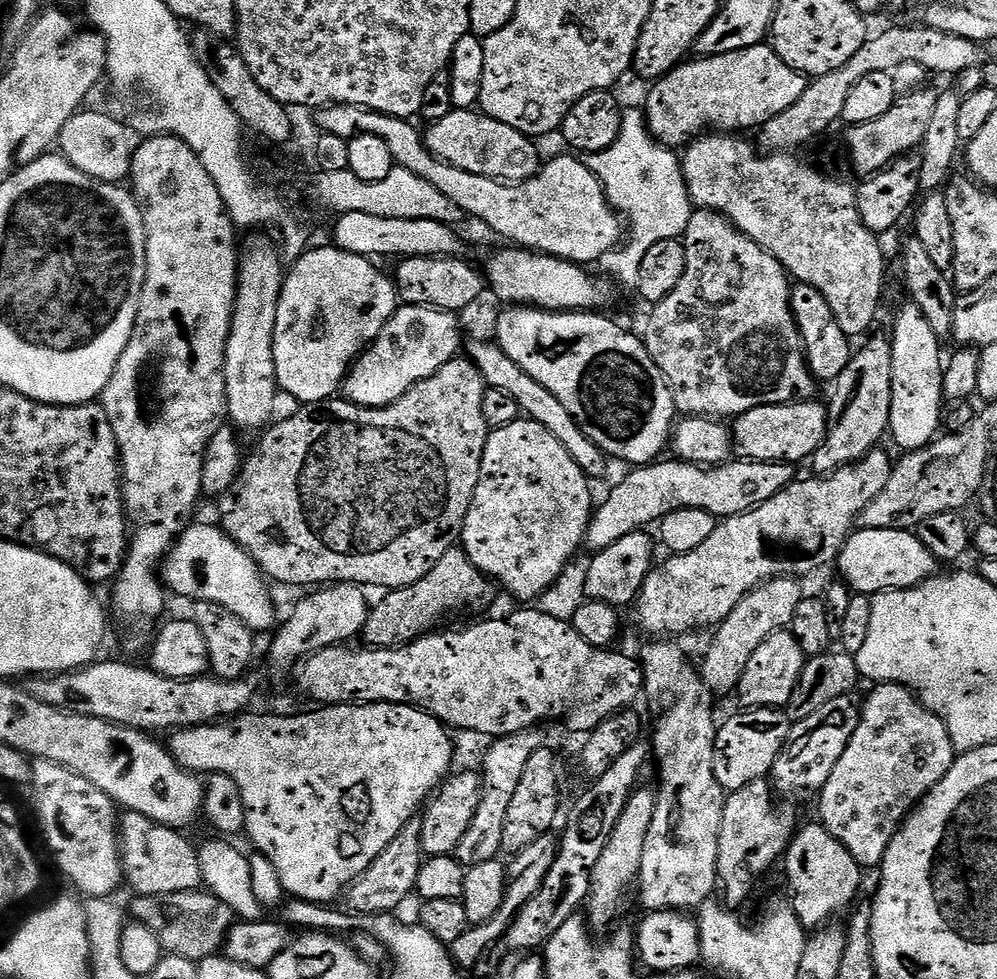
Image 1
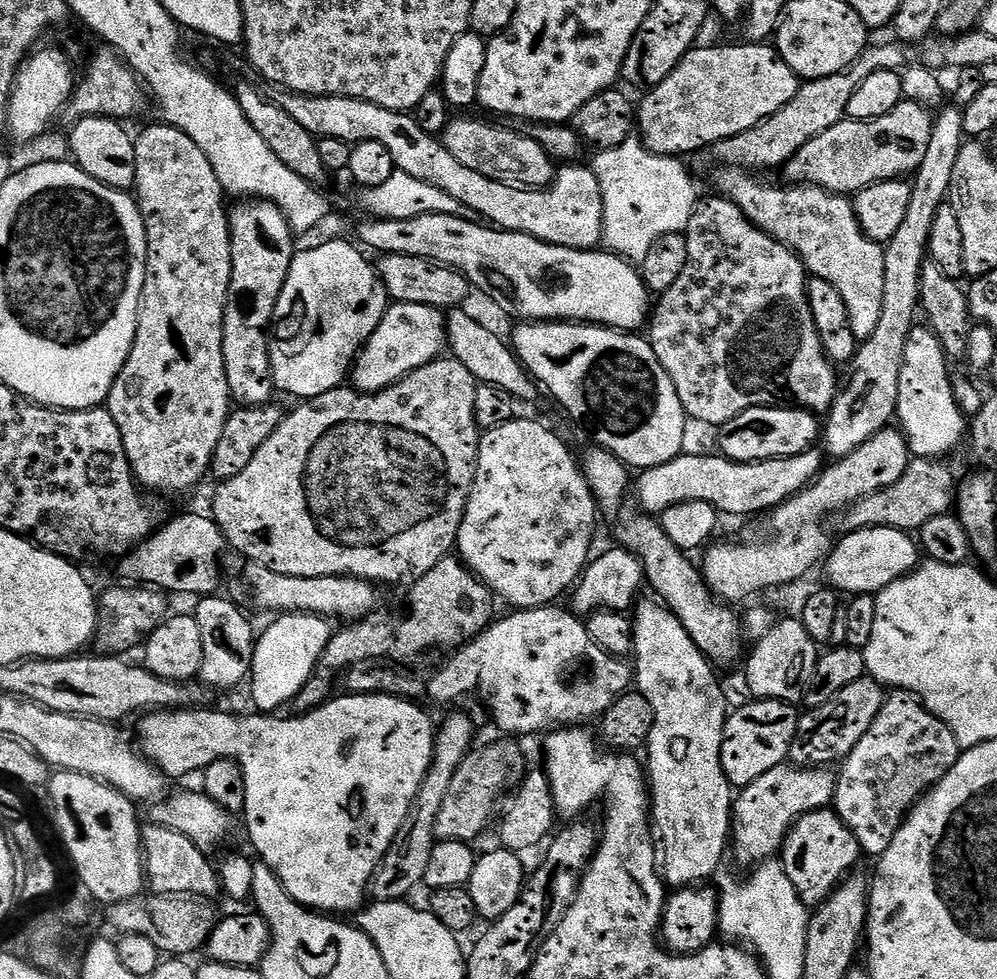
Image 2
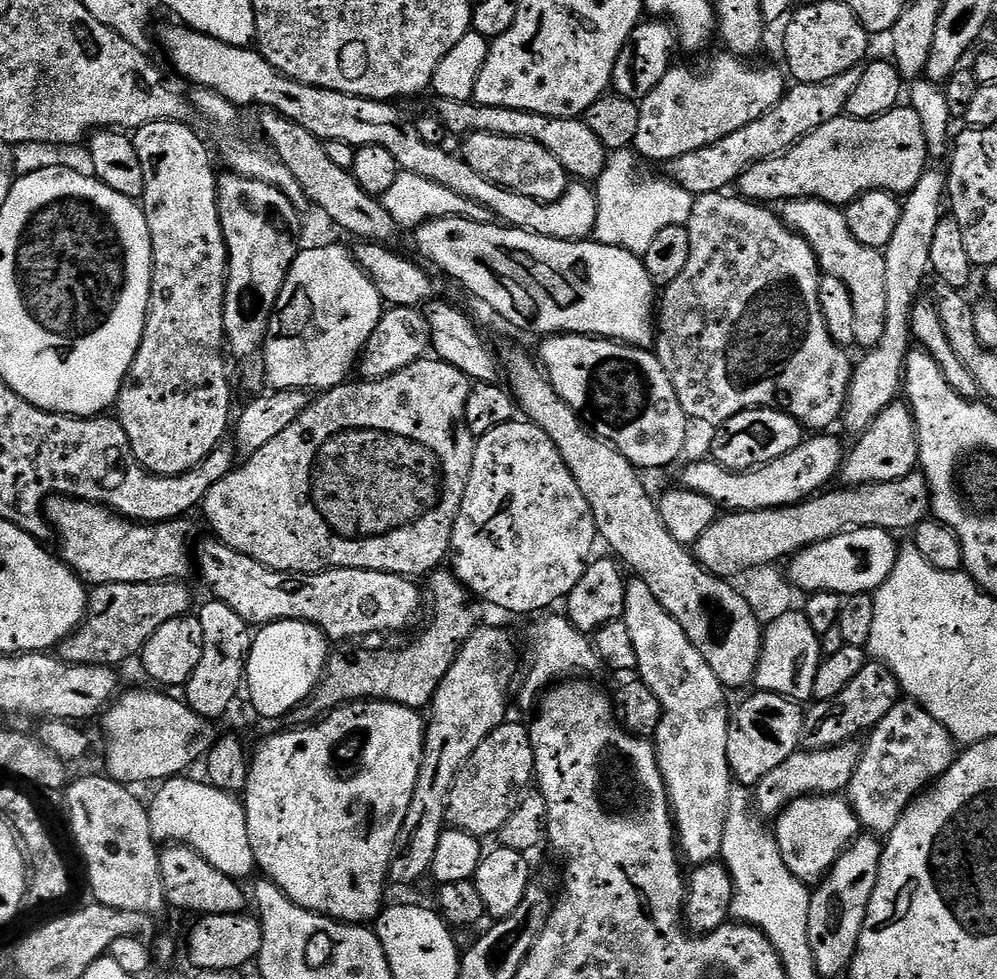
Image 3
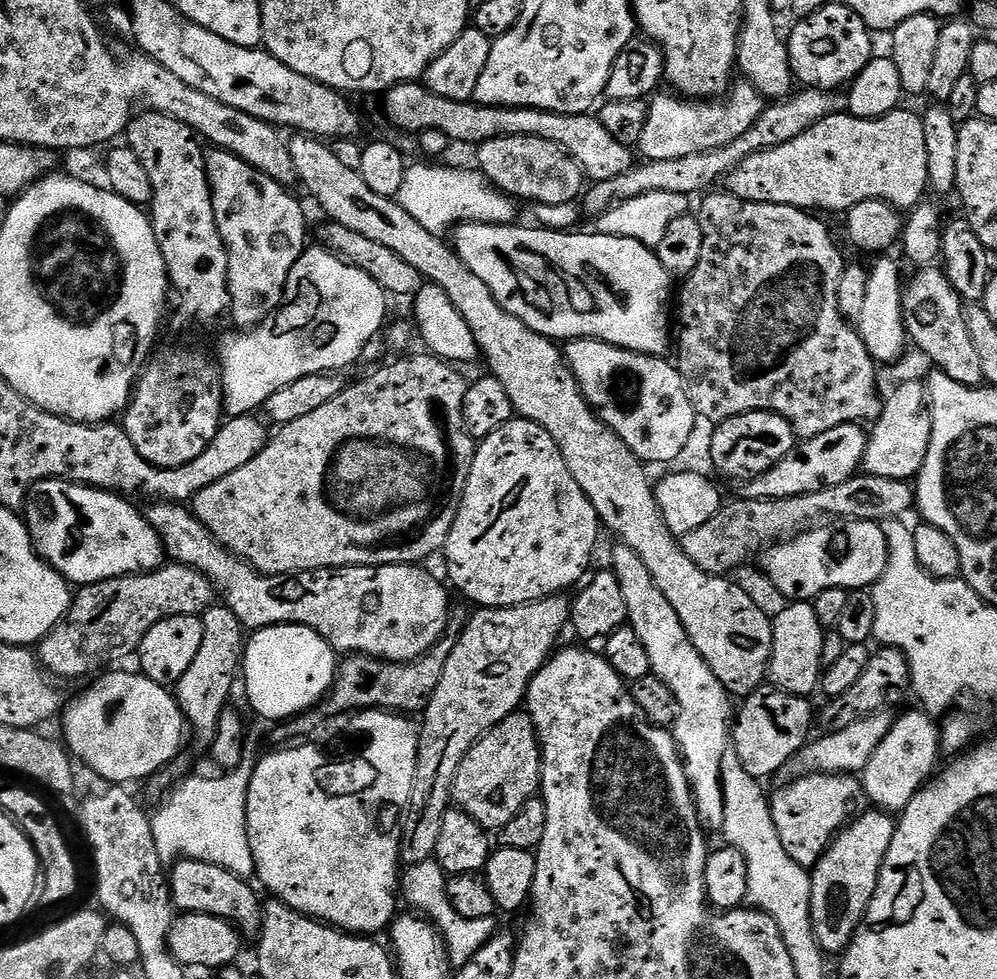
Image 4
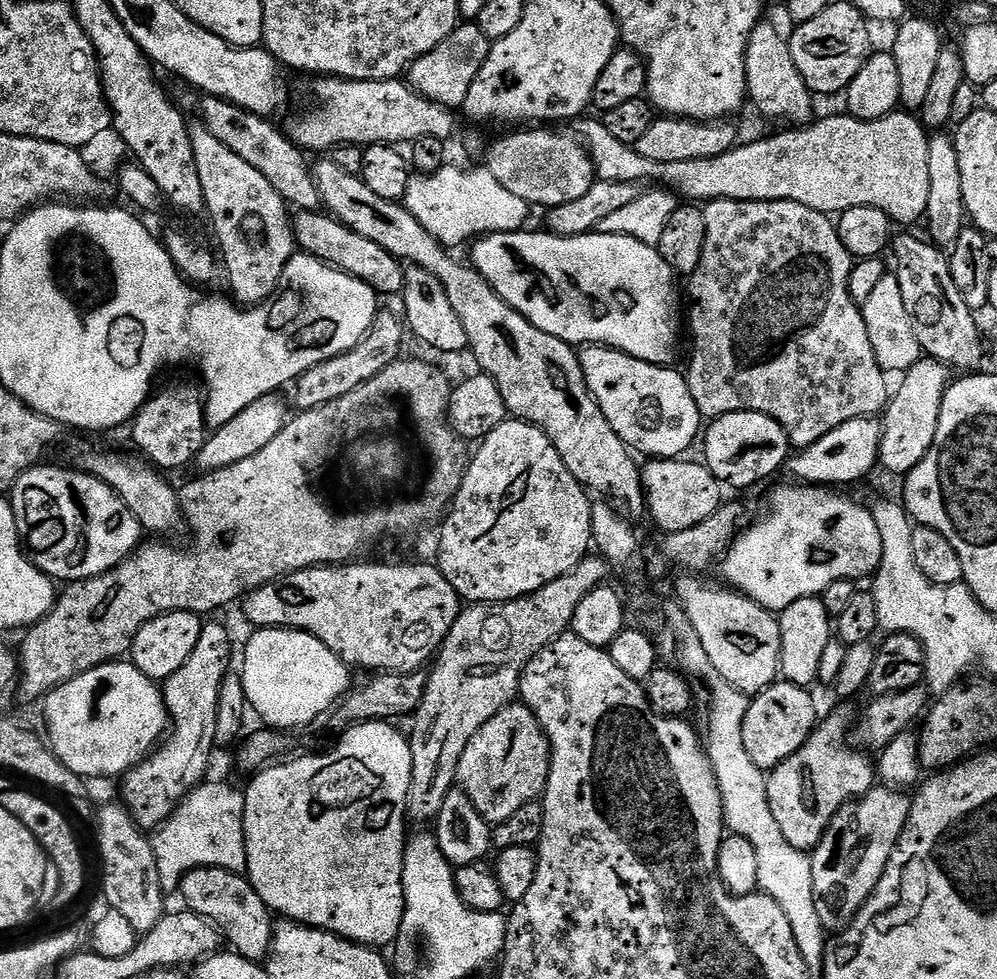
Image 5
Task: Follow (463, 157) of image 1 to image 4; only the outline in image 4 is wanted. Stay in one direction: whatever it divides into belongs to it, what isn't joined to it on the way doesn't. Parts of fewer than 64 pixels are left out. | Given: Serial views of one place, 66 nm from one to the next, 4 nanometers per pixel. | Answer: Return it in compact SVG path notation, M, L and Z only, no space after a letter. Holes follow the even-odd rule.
M494 138L475 149L479 171L501 192L520 200L533 200L533 205L571 204L581 199L586 188L584 172L564 149L546 138Z

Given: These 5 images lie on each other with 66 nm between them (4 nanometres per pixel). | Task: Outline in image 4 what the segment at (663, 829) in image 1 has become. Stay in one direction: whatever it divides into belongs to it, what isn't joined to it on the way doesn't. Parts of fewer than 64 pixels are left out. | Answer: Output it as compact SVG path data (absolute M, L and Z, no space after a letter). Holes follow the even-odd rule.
M617 543L612 552L611 571L622 586L622 598L626 598L628 624L638 634L642 646L646 646L646 658L650 658L651 675L657 676L674 694L676 699L676 721L670 726L676 747L680 749L680 759L684 762L684 773L692 787L692 797L696 799L696 812L705 829L716 830L724 827L724 791L720 775L722 758L730 744L730 721L734 716L734 704L730 693L714 678L714 670L706 666L702 654L690 642L674 606L666 602L666 594L658 590L650 570L634 550Z

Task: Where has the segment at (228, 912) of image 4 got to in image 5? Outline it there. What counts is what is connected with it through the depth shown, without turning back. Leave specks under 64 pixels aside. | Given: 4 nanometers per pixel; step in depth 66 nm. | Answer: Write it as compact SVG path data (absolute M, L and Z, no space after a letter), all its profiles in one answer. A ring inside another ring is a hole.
M195 868L185 872L178 892L184 895L183 907L215 924L231 951L247 960L267 961L272 950L274 914L258 898L258 890L247 875L222 868Z

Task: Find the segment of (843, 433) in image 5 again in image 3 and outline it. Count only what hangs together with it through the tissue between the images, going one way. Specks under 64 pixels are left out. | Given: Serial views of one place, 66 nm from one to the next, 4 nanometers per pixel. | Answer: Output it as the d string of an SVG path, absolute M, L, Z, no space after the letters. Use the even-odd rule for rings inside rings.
M816 434L811 438L801 440L800 445L786 454L782 458L774 458L774 462L764 464L761 468L752 468L749 472L731 472L726 466L722 466L711 458L696 460L693 464L688 464L681 474L679 483L685 488L702 494L710 498L721 509L728 512L745 512L746 510L766 510L767 508L785 508L791 504L799 504L808 497L817 495L821 490L827 489L829 485L839 477L841 468L844 467L846 459L846 444L832 434Z

